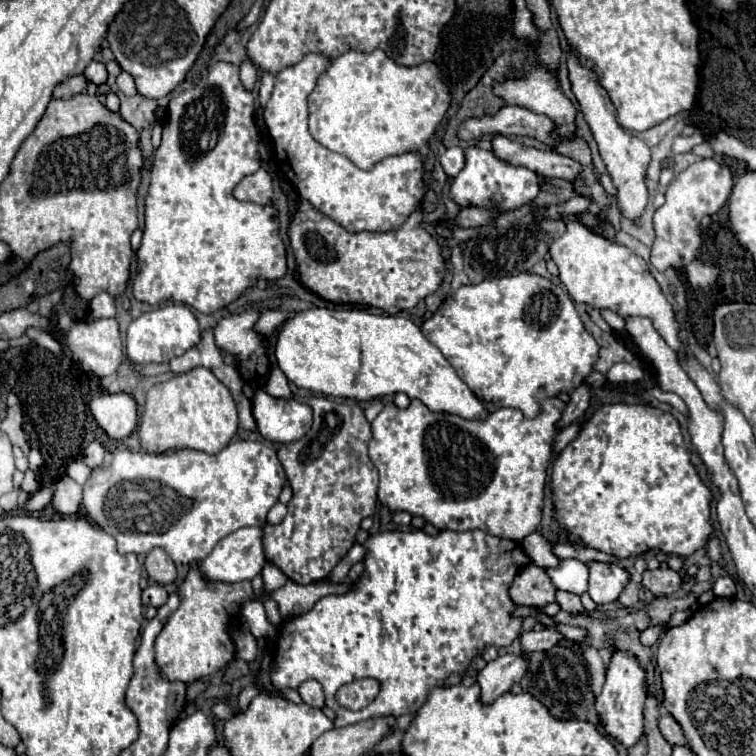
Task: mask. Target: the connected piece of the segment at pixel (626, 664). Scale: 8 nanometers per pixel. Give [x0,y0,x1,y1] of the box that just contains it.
[596,651,646,747]

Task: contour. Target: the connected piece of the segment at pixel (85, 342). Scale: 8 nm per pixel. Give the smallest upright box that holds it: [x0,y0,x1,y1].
[64,319,122,377]

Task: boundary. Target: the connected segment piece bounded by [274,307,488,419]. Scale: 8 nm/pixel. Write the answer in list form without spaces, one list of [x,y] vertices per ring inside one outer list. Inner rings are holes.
[[[312,307],[298,311],[286,319],[278,329],[274,357],[286,379],[296,387],[322,393],[326,397],[350,397],[358,401],[376,399],[388,393],[408,393],[410,399],[420,399],[430,411],[454,413],[464,419],[484,419],[488,411],[474,397],[470,387],[456,375],[454,367],[444,359],[438,347],[434,347],[410,319],[392,315],[374,315],[364,309],[328,309]]]

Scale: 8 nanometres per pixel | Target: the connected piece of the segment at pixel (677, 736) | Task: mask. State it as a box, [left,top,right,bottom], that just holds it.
[660,713,686,745]

